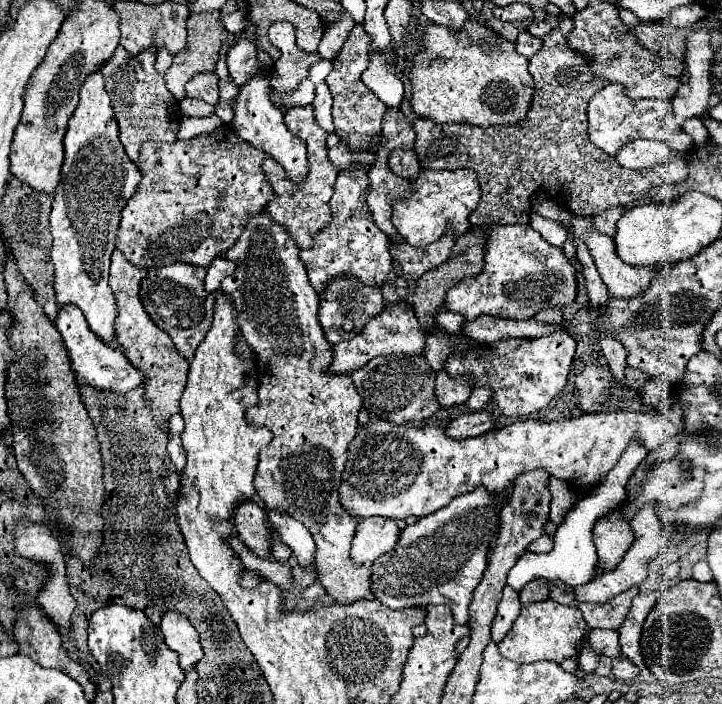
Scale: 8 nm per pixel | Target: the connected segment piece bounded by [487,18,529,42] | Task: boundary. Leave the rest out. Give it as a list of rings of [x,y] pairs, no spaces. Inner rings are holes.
[[[491,18],[489,22],[489,28],[493,28],[495,32],[499,32],[505,40],[509,42],[515,42],[517,40],[517,34],[527,30],[529,26],[529,20],[517,20],[517,22],[503,22],[503,20],[497,20],[497,18]]]

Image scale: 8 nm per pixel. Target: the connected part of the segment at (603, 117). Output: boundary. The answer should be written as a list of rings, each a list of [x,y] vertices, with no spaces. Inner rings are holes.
[[[607,84],[589,102],[589,140],[603,152],[615,156],[623,144],[637,138],[653,138],[665,142],[671,150],[689,151],[693,148],[692,138],[683,134],[673,120],[671,100],[631,100],[617,88],[617,84]]]

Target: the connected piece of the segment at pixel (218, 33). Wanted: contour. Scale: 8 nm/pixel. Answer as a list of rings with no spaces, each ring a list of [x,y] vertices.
[[[219,11],[201,12],[192,13],[187,18],[187,46],[181,52],[173,54],[171,66],[165,70],[165,84],[167,84],[169,92],[175,96],[175,100],[183,100],[185,98],[185,84],[195,74],[199,74],[199,72],[215,72],[215,64],[219,62],[219,50],[221,50],[223,42],[231,48],[241,36],[245,36],[247,40],[251,40],[245,30],[239,32],[239,34],[229,34],[222,27],[219,21],[219,15]]]

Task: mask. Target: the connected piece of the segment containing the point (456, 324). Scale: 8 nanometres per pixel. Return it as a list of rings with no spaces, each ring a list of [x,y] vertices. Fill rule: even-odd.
[[[445,306],[437,308],[437,322],[439,326],[449,332],[449,334],[461,334],[461,324],[465,322],[465,318],[461,314],[449,312]]]

